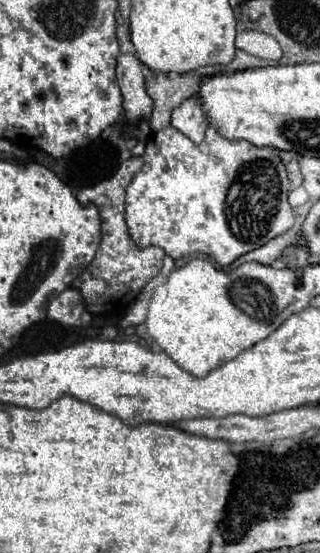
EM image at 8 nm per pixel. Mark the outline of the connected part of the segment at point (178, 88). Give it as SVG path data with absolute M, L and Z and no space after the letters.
M186 72L186 74L168 74L168 76L150 76L146 78L146 88L150 98L154 100L152 106L152 118L150 118L150 128L162 130L170 124L170 114L172 110L192 94L196 94L202 86L204 78L196 78L196 74Z

